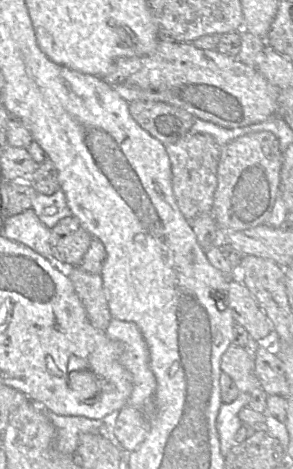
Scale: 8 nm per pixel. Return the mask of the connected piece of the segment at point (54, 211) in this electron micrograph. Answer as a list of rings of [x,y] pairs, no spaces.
[[[61,189],[52,195],[37,193],[32,201],[31,209],[49,229],[52,229],[61,219],[72,216],[66,196]]]

